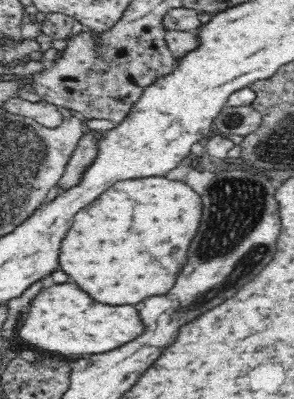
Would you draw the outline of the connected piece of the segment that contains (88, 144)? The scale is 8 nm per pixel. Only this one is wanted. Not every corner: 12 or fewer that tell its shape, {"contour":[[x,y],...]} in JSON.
{"contour":[[87,121],[58,186],[81,182],[97,152],[96,131]]}

